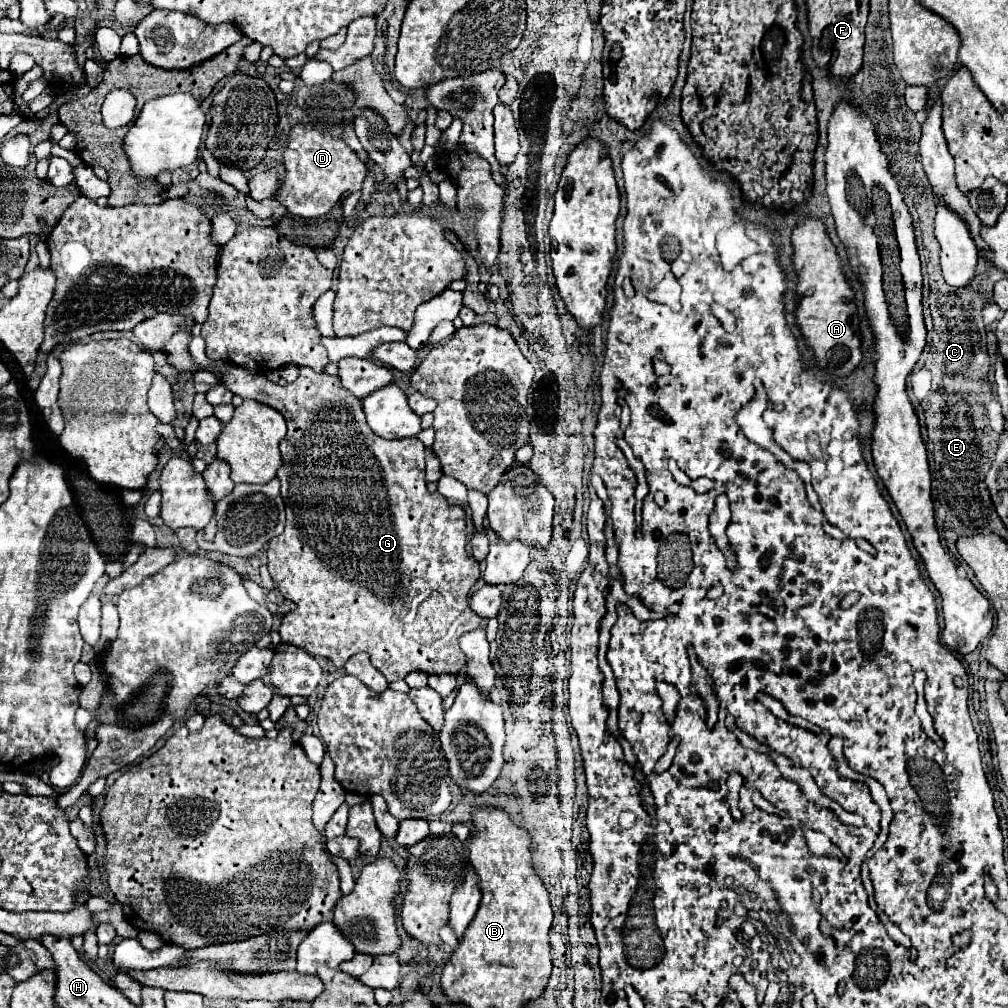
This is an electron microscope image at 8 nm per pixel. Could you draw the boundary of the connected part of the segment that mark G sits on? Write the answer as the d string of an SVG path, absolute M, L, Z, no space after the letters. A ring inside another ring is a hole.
M233 366L233 368L227 370L227 372L215 372L215 370L211 370L211 372L219 378L219 384L227 386L233 394L237 394L237 396L241 396L241 398L257 400L257 402L261 402L261 404L267 404L267 406L275 408L277 412L281 412L283 418L287 420L287 436L285 436L283 442L279 444L279 450L281 450L281 456L283 456L283 464L281 464L281 468L277 470L277 478L279 478L279 482L281 482L281 498L285 500L285 506L287 506L287 526L285 526L285 530L283 530L279 536L271 538L271 542L269 542L269 550L267 550L267 568L269 568L273 580L279 584L279 588L277 588L279 594L283 594L287 600L293 600L293 602L297 604L297 608L285 616L285 622L287 622L287 628L289 628L289 642L295 644L295 646L299 646L299 648L303 648L303 650L307 650L311 656L323 656L323 658L329 658L337 668L343 668L345 662L347 662L353 654L357 654L357 652L369 652L369 656L371 656L371 664L373 664L373 666L375 666L375 668L377 668L377 670L379 670L379 672L381 672L389 682L401 680L401 678L405 678L405 676L411 674L411 672L425 672L425 674L459 672L459 670L465 666L463 652L459 650L459 638L461 638L465 632L471 632L471 630L475 630L475 628L481 624L481 618L479 618L479 616L471 610L471 606L469 606L471 588L473 588L473 584L479 580L479 562L477 562L473 556L465 554L465 546L467 546L467 534L465 534L465 510L463 510L461 506L449 506L447 500L445 500L439 492L429 492L429 490L427 490L427 480L425 480L425 446L423 446L423 442L421 442L419 438L403 438L403 440L395 440L395 442L391 442L391 440L383 440L383 438L379 438L377 434L373 434L373 430L371 430L371 428L367 426L367 422L365 422L365 414L363 414L361 400L355 398L349 390L343 388L343 384L339 382L339 376L331 376L331 374L325 374L325 372L315 372L315 370L311 370L311 368L301 368L299 378L297 378L295 382L281 386L281 384L273 384L273 382L269 382L263 374L255 374L255 372L247 370L247 368L237 368L237 366Z

